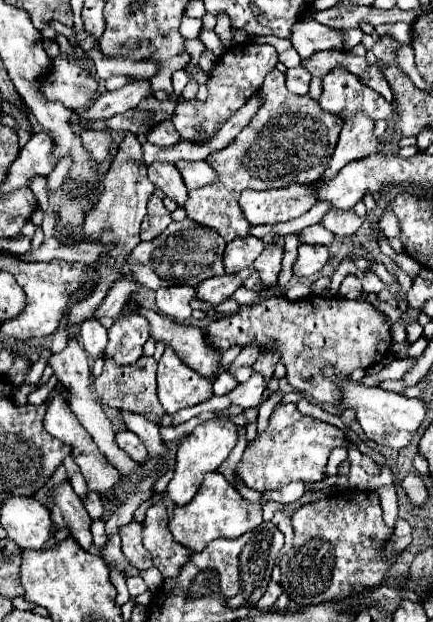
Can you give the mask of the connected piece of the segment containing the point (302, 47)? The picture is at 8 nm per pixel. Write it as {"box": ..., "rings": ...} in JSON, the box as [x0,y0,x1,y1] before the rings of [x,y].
{"box":[291,18,343,60],"rings":[[[313,18],[295,22],[293,30],[291,30],[293,48],[299,52],[299,56],[303,60],[319,50],[329,50],[333,46],[341,48],[341,40],[343,38],[341,38],[339,30],[331,30],[319,22],[315,22]]]}

